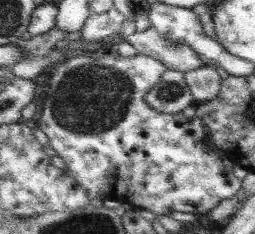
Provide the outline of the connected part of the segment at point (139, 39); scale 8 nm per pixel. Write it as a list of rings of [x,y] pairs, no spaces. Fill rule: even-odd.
[[[151,27],[147,32],[137,33],[136,31],[127,37],[121,33],[115,34],[121,41],[128,42],[135,47],[137,54],[148,55],[161,60],[168,69],[188,71],[204,66],[201,56],[198,56],[191,45],[184,41],[173,42],[161,35],[157,29]]]

